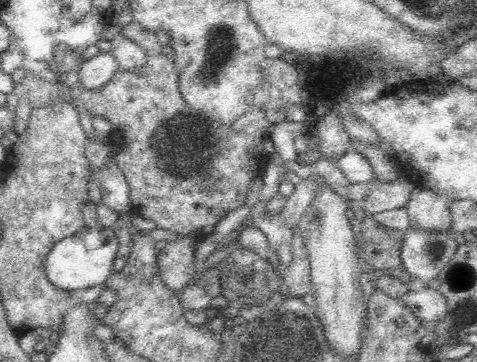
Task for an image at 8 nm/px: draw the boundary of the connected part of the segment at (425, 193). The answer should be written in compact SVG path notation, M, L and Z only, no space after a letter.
M416 186L405 206L411 228L449 230L452 226L449 204L443 194Z

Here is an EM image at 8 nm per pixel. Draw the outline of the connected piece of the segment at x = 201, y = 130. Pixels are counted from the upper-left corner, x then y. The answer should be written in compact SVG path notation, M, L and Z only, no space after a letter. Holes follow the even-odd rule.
M134 21L123 25L121 33L144 49L146 62L139 69L122 70L118 68L110 81L96 91L84 89L80 85L69 87L60 81L39 80L26 71L24 79L15 84L14 90L10 94L6 94L8 96L7 108L14 108L20 100L27 100L33 109L38 109L50 102L64 99L71 100L69 103L75 106L77 111L86 110L92 117L106 118L108 122L111 122L112 142L118 144L124 154L122 162L118 162L118 166L129 184L129 199L136 215L146 220L152 220L157 228L167 230L170 237L186 235L196 237L204 232L210 234L228 212L232 212L244 204L250 181L260 170L259 164L265 161L260 153L262 142L267 139L266 127L269 125L265 112L254 105L252 101L255 96L254 92L250 94L250 102L245 113L229 125L214 121L206 114L196 112L184 100L179 90L180 71L168 48L158 43L155 32ZM64 90L70 91L67 93L68 98L63 97L62 91Z

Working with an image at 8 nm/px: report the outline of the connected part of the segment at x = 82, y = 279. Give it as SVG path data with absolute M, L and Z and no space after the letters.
M101 225L95 228L86 226L68 238L58 241L47 254L45 274L49 282L59 291L73 292L84 288L105 285L113 274L118 254L118 233L112 227Z

